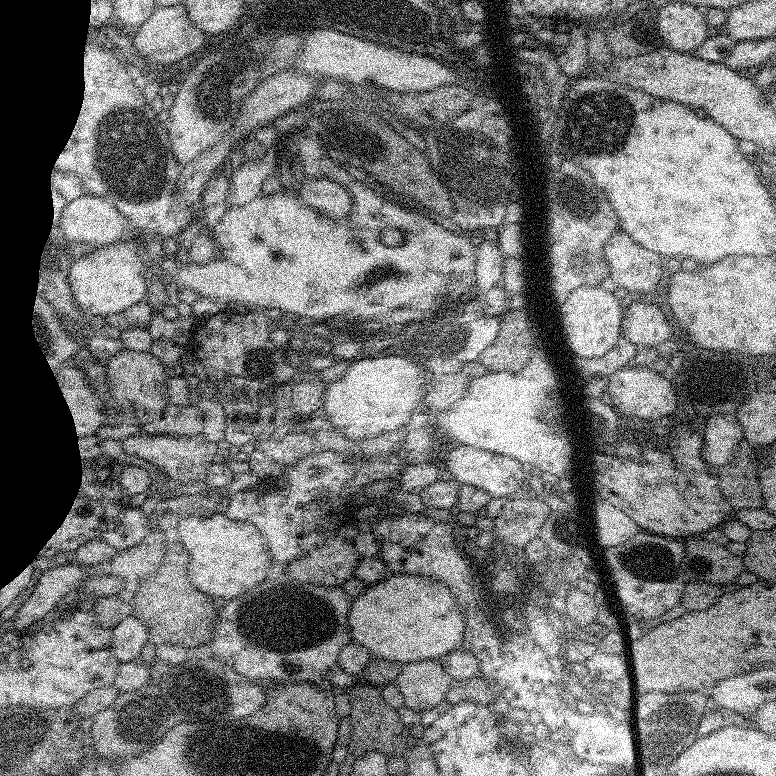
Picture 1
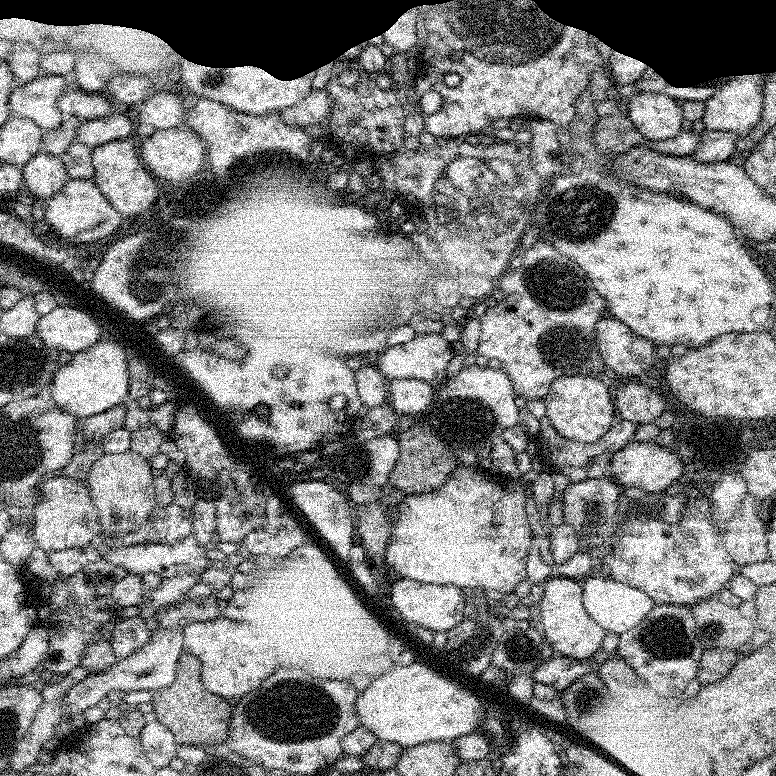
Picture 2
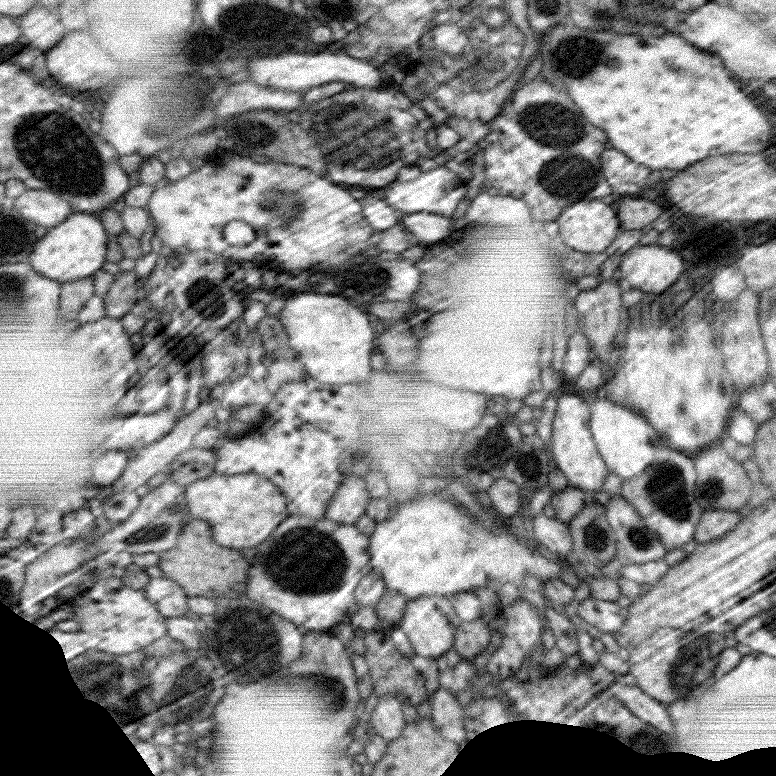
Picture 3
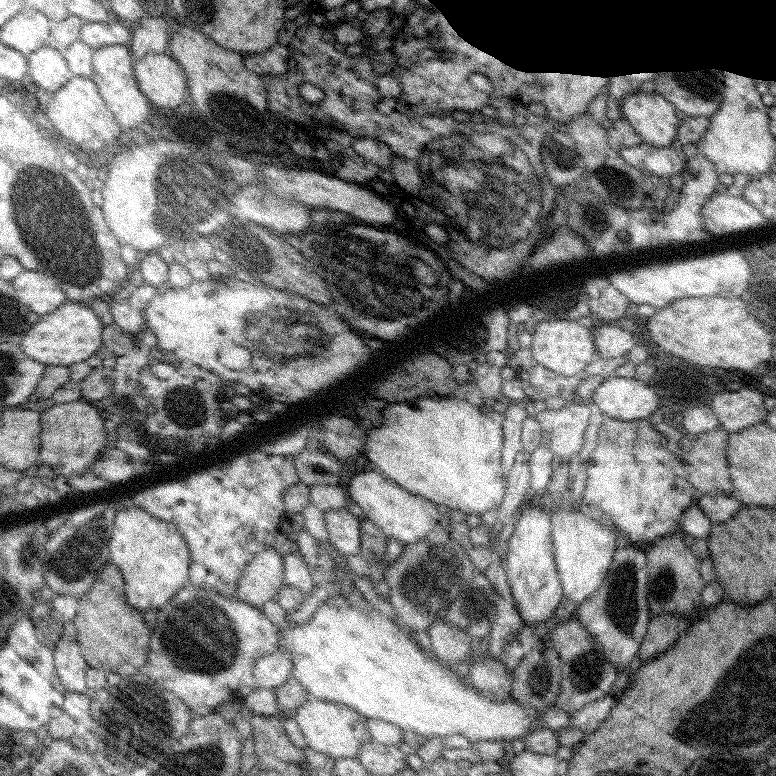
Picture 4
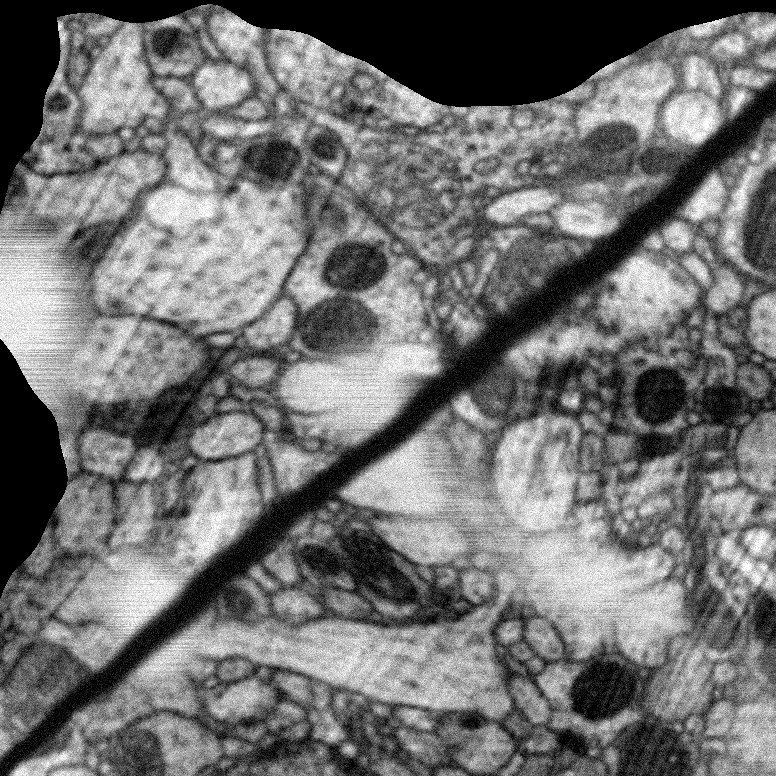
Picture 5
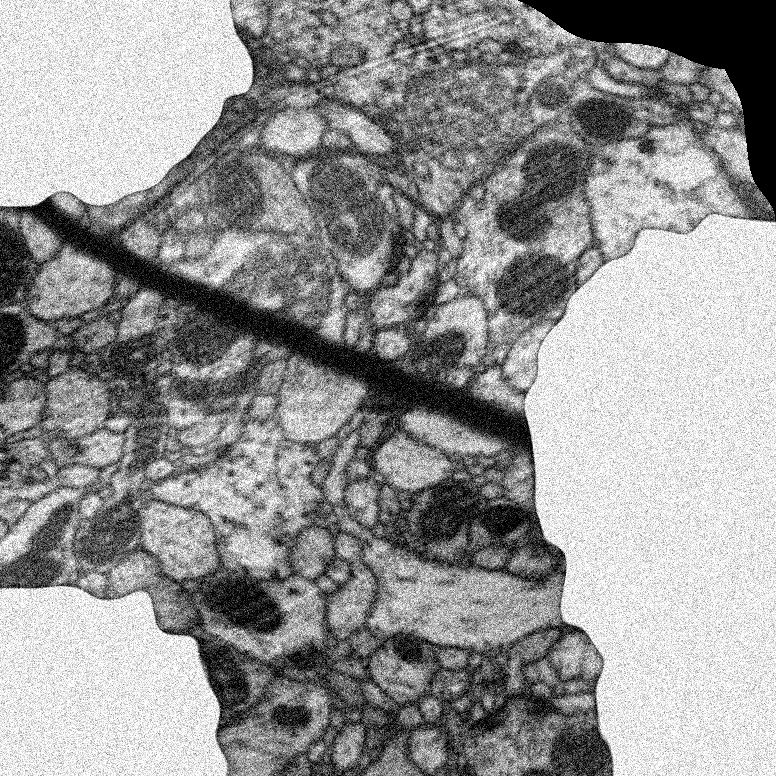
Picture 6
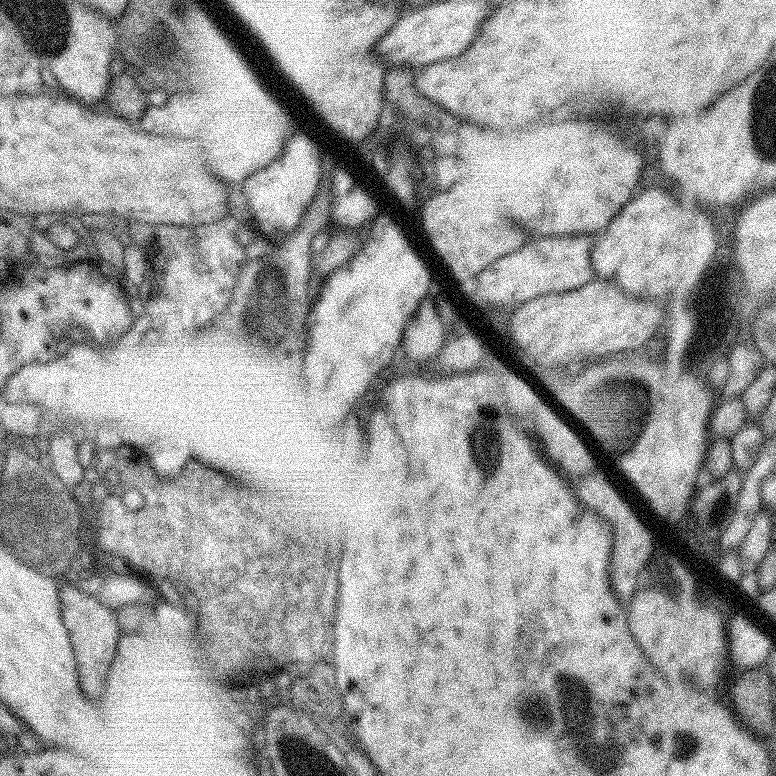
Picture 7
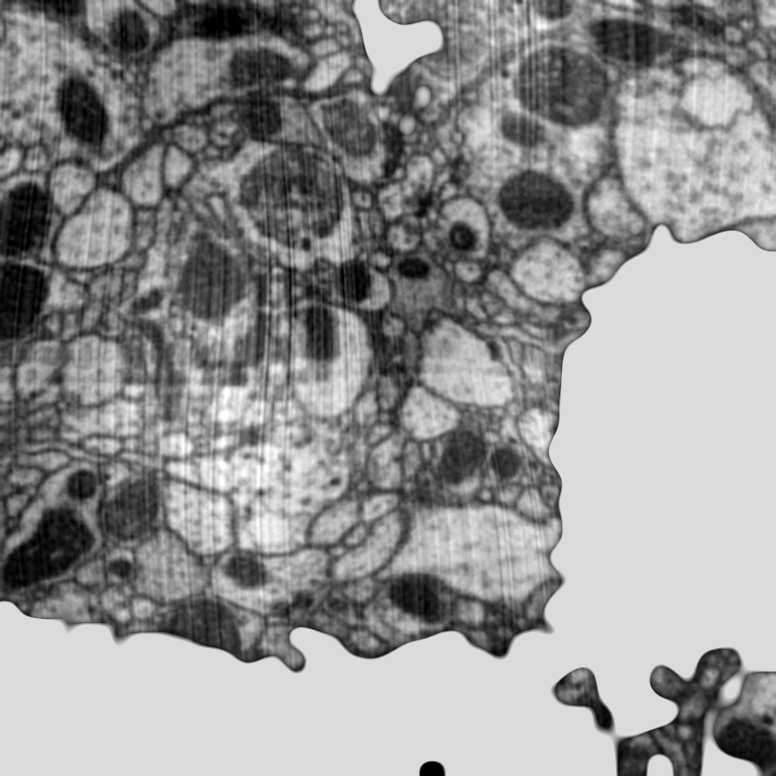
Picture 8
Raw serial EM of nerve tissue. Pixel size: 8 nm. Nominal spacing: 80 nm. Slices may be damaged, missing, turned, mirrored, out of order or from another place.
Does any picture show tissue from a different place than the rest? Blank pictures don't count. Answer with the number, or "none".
7

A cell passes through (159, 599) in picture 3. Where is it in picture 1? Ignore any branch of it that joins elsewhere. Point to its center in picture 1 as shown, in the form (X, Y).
(130, 636)

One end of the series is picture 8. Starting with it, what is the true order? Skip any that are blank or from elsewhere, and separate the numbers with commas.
8, 6, 5, 4, 3, 2, 1

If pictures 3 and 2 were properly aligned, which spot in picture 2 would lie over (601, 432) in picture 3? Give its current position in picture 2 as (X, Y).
(597, 603)

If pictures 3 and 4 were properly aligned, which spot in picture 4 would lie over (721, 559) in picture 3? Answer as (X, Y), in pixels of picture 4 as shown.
(663, 689)

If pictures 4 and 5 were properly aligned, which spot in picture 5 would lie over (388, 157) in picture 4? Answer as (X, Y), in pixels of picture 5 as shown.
(479, 169)

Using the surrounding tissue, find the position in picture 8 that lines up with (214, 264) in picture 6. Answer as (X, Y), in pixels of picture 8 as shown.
(242, 163)

